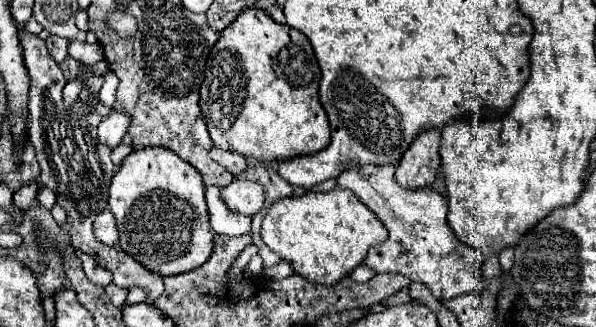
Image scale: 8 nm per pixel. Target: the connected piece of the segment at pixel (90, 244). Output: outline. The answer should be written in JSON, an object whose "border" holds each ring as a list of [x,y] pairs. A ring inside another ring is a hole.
{"border":[[[16,24],[20,36],[20,48],[24,52],[24,64],[28,68],[30,92],[28,92],[28,110],[30,110],[30,142],[36,148],[36,158],[40,162],[40,178],[46,188],[50,188],[58,204],[66,210],[68,222],[66,230],[72,238],[72,246],[80,252],[86,252],[102,268],[114,276],[118,288],[142,288],[150,298],[156,298],[162,292],[162,276],[148,272],[142,264],[132,260],[122,248],[106,246],[94,238],[92,222],[94,218],[108,210],[108,188],[114,176],[114,164],[110,160],[110,148],[100,144],[98,130],[82,118],[72,118],[72,114],[60,108],[60,78],[64,78],[60,66],[48,54],[48,48],[42,38],[30,34],[26,26]]]}

